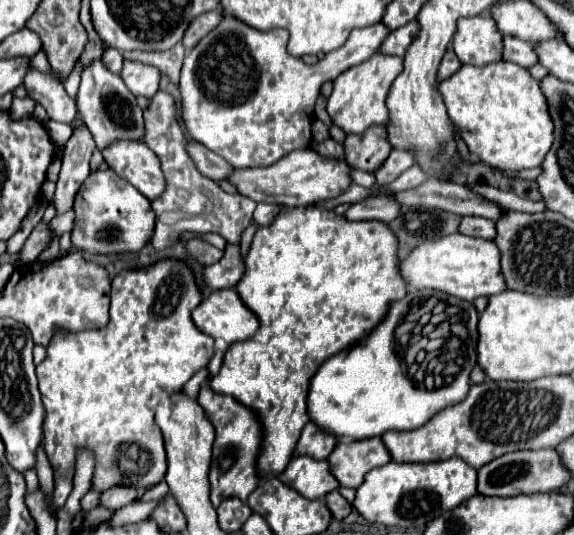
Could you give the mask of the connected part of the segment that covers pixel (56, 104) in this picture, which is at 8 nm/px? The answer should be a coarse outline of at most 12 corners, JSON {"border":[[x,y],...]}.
{"border":[[36,69],[24,79],[30,99],[52,121],[74,123],[76,101]]}

